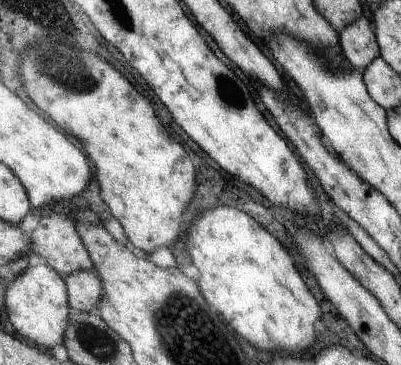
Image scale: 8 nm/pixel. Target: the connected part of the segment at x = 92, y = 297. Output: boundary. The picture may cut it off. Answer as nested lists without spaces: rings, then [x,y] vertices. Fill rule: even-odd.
[[[80,269],[66,275],[70,307],[75,311],[96,311],[102,293],[102,282],[92,270]]]

